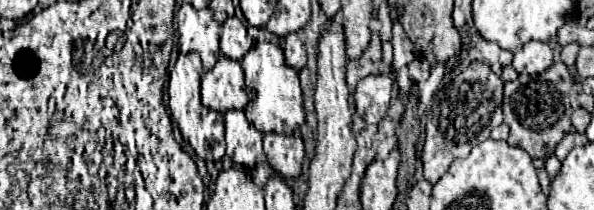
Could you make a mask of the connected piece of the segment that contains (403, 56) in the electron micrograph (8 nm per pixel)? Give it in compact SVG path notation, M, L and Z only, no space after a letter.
M400 16L392 24L392 44L394 44L394 70L400 70L400 66L410 64L415 60L414 46L406 38L406 32L402 30Z

